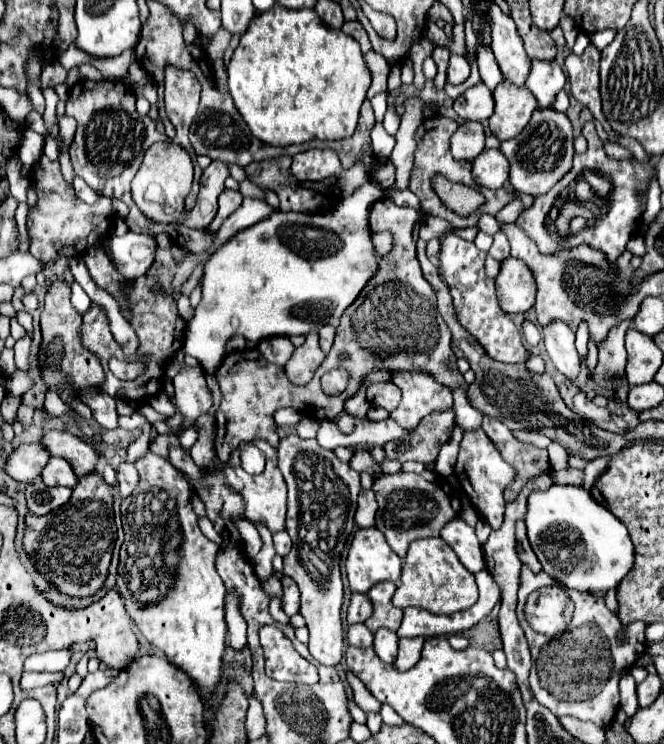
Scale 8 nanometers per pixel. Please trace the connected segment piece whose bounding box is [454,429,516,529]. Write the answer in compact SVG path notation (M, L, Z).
M474 429L464 435L464 439L460 443L460 453L458 453L454 473L460 473L458 481L462 483L464 491L468 493L468 497L470 497L472 505L476 507L476 511L480 513L480 517L492 529L498 529L504 521L504 507L506 507L504 489L514 481L516 471L502 459L502 455L494 449L494 443L488 439L488 435L482 429Z

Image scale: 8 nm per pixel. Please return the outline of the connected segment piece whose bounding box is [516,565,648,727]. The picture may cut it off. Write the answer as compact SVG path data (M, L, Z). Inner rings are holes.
M522 565L520 571L520 591L518 591L518 619L520 625L526 633L528 647L532 653L532 669L530 669L530 689L534 697L548 707L556 717L562 715L572 715L582 721L592 721L596 725L610 725L618 705L620 705L620 691L618 691L618 681L624 671L624 665L634 665L638 657L638 647L646 647L646 637L644 631L648 623L634 621L626 625L626 631L632 635L626 635L626 643L618 645L616 641L616 631L622 629L622 623L618 615L608 611L606 603L602 597L592 595L592 593L580 593L568 589L568 595L574 603L574 617L570 621L570 629L564 631L562 635L556 637L546 637L536 631L532 631L526 623L524 617L524 603L526 597L544 587L544 585L556 585L556 581L540 571L532 573L530 567Z

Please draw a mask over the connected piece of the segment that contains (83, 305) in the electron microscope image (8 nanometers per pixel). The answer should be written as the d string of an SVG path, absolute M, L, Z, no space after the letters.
M75 280L71 284L71 303L80 313L84 313L84 311L90 307L91 303L86 292Z

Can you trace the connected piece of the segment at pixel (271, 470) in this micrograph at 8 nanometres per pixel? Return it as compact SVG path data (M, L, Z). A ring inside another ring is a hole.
M258 441L258 449L264 451L266 455L266 469L260 475L248 475L242 467L240 467L240 459L238 459L238 451L234 453L232 461L222 469L222 473L226 475L228 483L244 497L246 501L246 519L252 523L264 523L272 533L282 531L284 529L284 521L286 521L286 483L282 479L282 473L278 471L278 455L276 455L276 447L270 447L266 441Z

